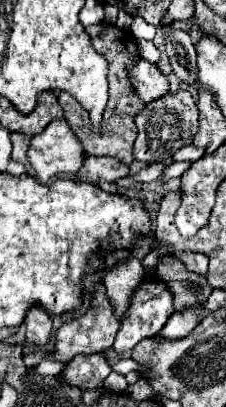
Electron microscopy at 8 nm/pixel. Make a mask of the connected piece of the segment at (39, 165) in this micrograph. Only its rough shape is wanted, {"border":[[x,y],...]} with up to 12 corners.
{"border":[[63,118],[31,138],[41,182],[77,174],[83,144]]}

